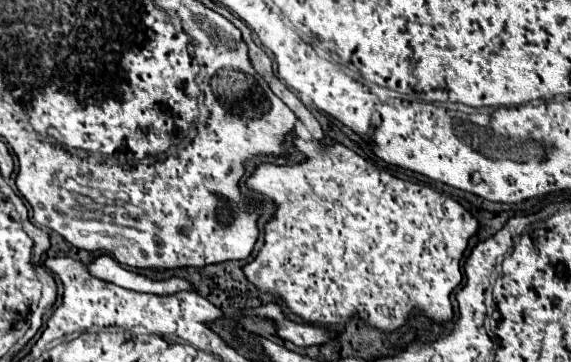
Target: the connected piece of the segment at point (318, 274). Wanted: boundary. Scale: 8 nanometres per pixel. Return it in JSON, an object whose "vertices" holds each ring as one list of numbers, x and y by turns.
{"vertices":[[310,141,310,149,306,149,306,153,302,153,302,157,304,157,302,163,288,163,290,167,278,167,276,164,263,162,255,169,250,176,250,181,248,181,248,187,254,193,260,193,264,197,272,197,278,203,278,211,276,211,276,217,266,225,266,243,264,243,262,251,256,255,254,261,250,261,244,267,244,273,246,273,248,281,254,283,262,291,270,291,270,293,276,293,276,295,284,297,284,301,286,301,286,305,290,307,292,313,300,315,308,323,318,323,318,325,348,323,348,319,352,319,356,313,358,313,360,319,364,319,366,323,370,323,370,325,374,325,374,327,378,327,382,331,394,331,394,329,402,327,410,313,426,315,428,319,436,319,438,323,450,321,452,319,450,293,462,281,460,261,462,261,462,255,464,255,464,251,468,247,468,239,478,231,478,221,474,219,474,215,470,211,466,211,460,203,446,197,444,193,438,193,438,191,434,191,434,189,430,189,426,185,416,185,416,183,410,183,410,181,402,181,402,179,378,169,374,163,368,163,362,157,358,157,358,165,344,165,346,163,344,157,350,155,344,149,348,149,348,147,344,147,340,143,324,145,320,141]]}

